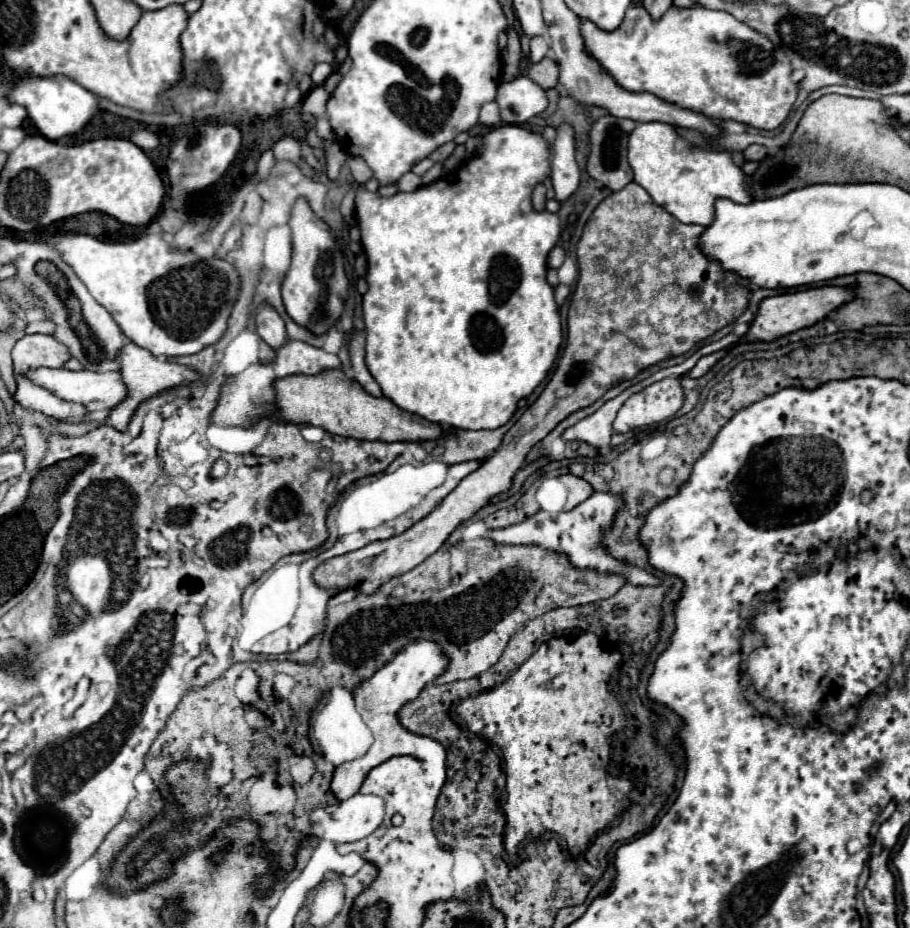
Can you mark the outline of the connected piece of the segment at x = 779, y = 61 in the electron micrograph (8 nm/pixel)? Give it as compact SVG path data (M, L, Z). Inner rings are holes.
M642 5L630 7L622 25L616 31L602 31L592 21L582 21L582 37L586 51L610 73L618 85L628 91L648 91L660 99L704 113L716 121L740 121L756 129L776 129L780 127L798 97L798 83L792 81L790 59L778 45L774 45L762 33L742 25L726 11L710 11L706 7L670 7L666 15L658 21L650 19Z

